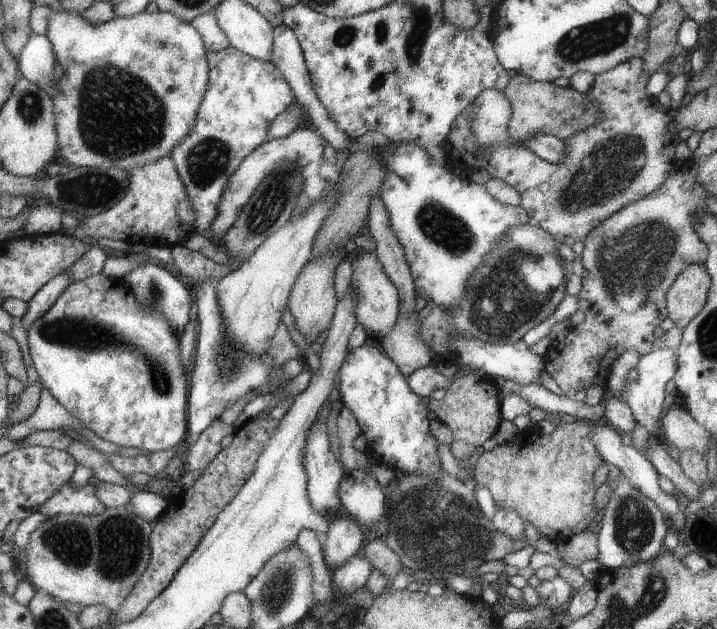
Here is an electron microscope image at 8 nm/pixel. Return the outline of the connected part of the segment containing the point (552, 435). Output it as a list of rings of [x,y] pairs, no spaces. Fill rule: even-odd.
[[[569,418],[565,419],[563,422],[557,422],[554,430],[548,434],[541,432],[538,427],[519,431],[511,442],[496,444],[491,450],[483,451],[479,454],[474,465],[474,490],[477,490],[478,487],[489,489],[497,509],[515,511],[522,521],[529,522],[539,534],[543,534],[543,536],[546,536],[546,538],[551,541],[567,541],[571,536],[581,532],[581,530],[589,524],[589,520],[593,518],[593,490],[595,490],[595,488],[593,488],[591,474],[593,474],[593,470],[603,462],[602,454],[599,453],[599,450],[595,448],[594,442],[591,441],[591,430],[593,430],[595,426],[597,426],[597,423],[594,423],[593,421],[581,421],[580,419]]]

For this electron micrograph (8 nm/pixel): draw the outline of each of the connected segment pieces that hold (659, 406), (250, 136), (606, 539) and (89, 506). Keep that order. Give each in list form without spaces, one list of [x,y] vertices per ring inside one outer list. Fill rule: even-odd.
[[[669,348],[656,349],[655,352],[649,352],[639,358],[637,366],[637,378],[625,380],[623,384],[623,402],[627,404],[632,411],[635,423],[640,424],[647,430],[649,439],[653,442],[661,442],[659,433],[659,420],[665,408],[664,399],[668,398],[665,393],[665,384],[672,380],[677,370],[676,350]]]
[[[234,47],[208,53],[207,60],[211,60],[211,84],[198,104],[193,127],[169,154],[197,217],[193,232],[200,234],[213,222],[221,194],[238,164],[265,142],[269,123],[289,106],[289,88],[271,63],[253,60]]]
[[[608,463],[606,484],[613,488],[613,493],[609,496],[609,502],[605,506],[603,518],[601,520],[601,530],[597,532],[597,550],[599,560],[603,564],[604,571],[609,572],[621,566],[633,566],[641,562],[655,562],[657,554],[663,554],[663,540],[669,530],[668,523],[659,508],[651,502],[650,498],[637,492],[625,476],[619,472],[612,463]]]
[[[66,483],[59,486],[59,490],[41,504],[38,512],[51,517],[65,514],[98,515],[104,510],[105,507],[94,492],[94,486]]]

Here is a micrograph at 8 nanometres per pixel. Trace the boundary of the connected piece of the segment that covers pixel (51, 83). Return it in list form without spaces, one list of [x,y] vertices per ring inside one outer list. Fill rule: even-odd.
[[[31,34],[26,47],[19,52],[17,62],[19,76],[45,88],[45,92],[53,98],[56,86],[56,81],[53,80],[55,58],[46,36]]]

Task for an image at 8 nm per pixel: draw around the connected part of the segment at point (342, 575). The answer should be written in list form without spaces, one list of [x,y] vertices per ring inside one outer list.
[[[361,552],[353,555],[345,564],[332,571],[331,582],[346,596],[365,585],[372,566]]]

